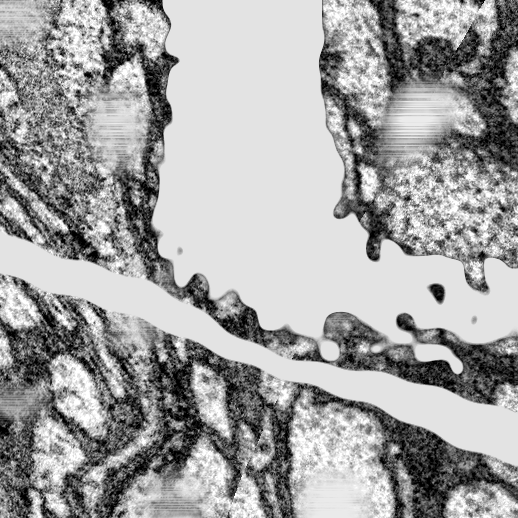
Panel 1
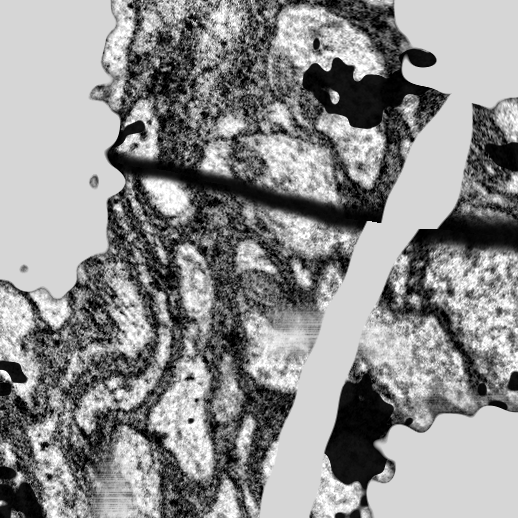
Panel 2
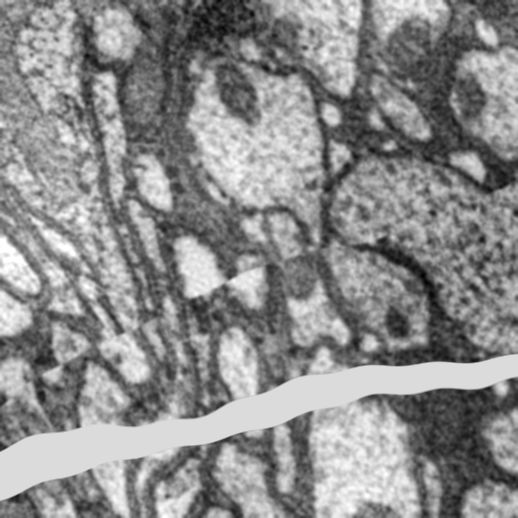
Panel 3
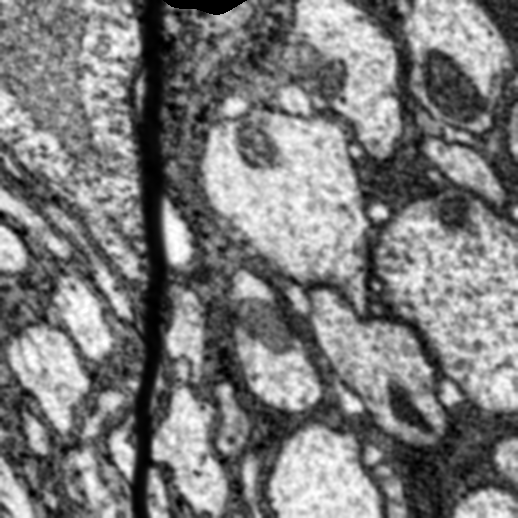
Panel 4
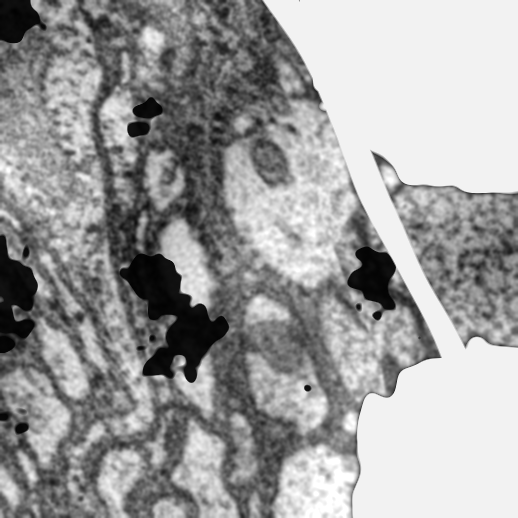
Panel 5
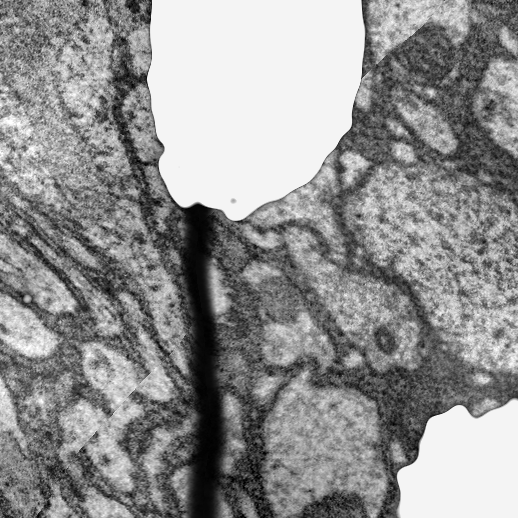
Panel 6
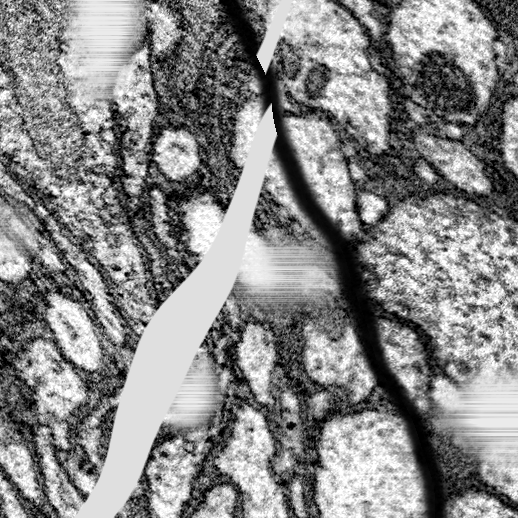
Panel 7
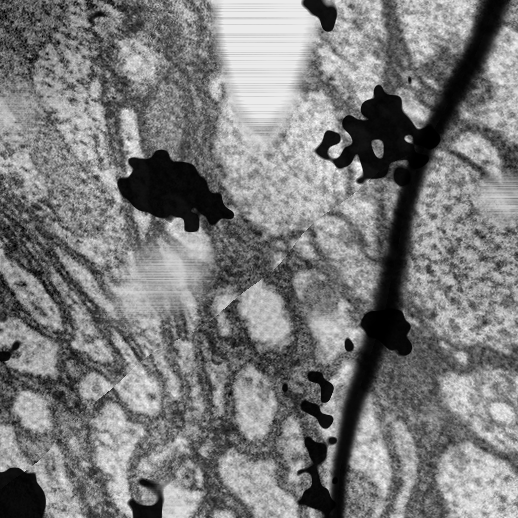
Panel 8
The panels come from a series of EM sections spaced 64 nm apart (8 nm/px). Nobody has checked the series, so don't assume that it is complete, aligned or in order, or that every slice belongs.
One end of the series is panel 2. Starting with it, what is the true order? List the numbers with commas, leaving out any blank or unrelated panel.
2, 4, 5, 7, 1, 6, 3, 8

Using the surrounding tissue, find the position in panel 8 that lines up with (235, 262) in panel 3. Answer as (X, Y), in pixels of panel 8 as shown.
(291, 279)

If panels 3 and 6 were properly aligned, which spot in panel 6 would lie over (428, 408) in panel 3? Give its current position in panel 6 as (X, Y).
(402, 389)

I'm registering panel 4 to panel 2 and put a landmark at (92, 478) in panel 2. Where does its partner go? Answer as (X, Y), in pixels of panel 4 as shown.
(121, 494)

